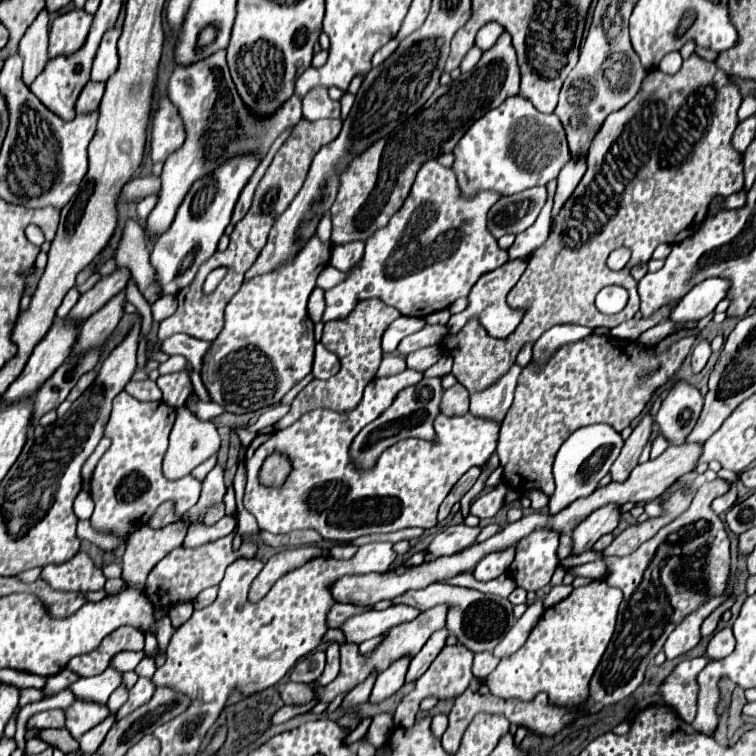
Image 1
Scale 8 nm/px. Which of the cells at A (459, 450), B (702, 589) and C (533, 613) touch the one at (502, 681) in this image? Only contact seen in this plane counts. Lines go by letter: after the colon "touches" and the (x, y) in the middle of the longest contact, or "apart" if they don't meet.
A: apart
B: touches (597, 666)
C: touches (527, 638)

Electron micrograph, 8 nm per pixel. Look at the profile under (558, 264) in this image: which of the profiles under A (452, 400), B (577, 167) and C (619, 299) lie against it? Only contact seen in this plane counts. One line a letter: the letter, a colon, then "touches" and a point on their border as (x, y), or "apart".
A: touches (464, 387)
B: touches (586, 169)
C: touches (607, 286)

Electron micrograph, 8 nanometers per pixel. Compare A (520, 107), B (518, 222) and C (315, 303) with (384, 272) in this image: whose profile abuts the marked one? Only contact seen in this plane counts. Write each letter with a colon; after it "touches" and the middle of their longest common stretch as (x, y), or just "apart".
A: touches (473, 194)
B: touches (487, 216)
C: touches (324, 305)

